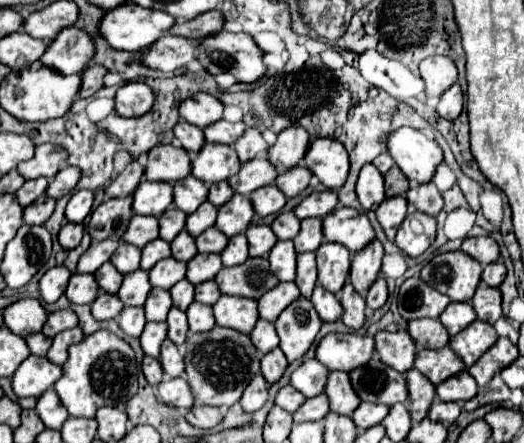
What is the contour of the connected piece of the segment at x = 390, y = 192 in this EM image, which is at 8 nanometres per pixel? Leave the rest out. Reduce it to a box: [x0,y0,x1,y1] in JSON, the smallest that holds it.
[385,165,409,197]

